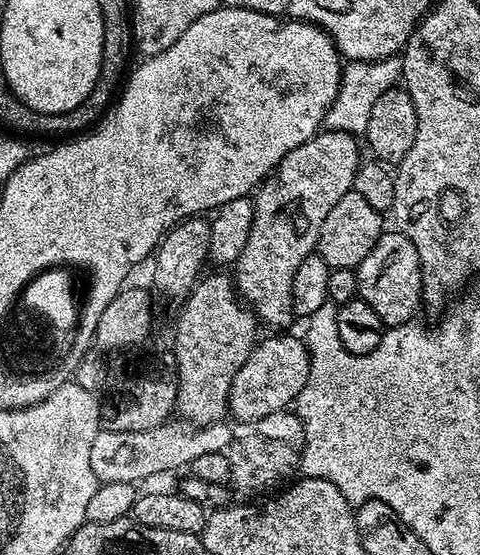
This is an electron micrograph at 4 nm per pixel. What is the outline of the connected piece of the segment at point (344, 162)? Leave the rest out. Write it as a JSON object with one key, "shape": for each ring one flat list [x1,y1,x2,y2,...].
{"shape":[[330,129,320,130,318,135,314,135,309,141,305,141,305,145,297,145,297,149,293,149,293,153,285,153,285,157,278,165,275,166,273,174,264,179,261,186,254,192,253,202,253,229,249,229,249,241,245,241,245,249,241,253,241,257,233,265,233,282,235,290,239,292,239,298,255,312,255,318,260,324,263,323,267,329,287,329,291,323,291,319,296,318,293,309,293,276,297,273,297,269,301,265,301,261,305,261,305,257,309,257,317,248,317,237,321,233,321,224,325,221,325,217,329,214,329,209,333,209,333,205,337,205,337,201,341,201,341,197,345,197,345,193,349,193,355,185,357,177,357,169,361,162,359,156,360,140,356,136,351,135,347,131,332,131]]}

